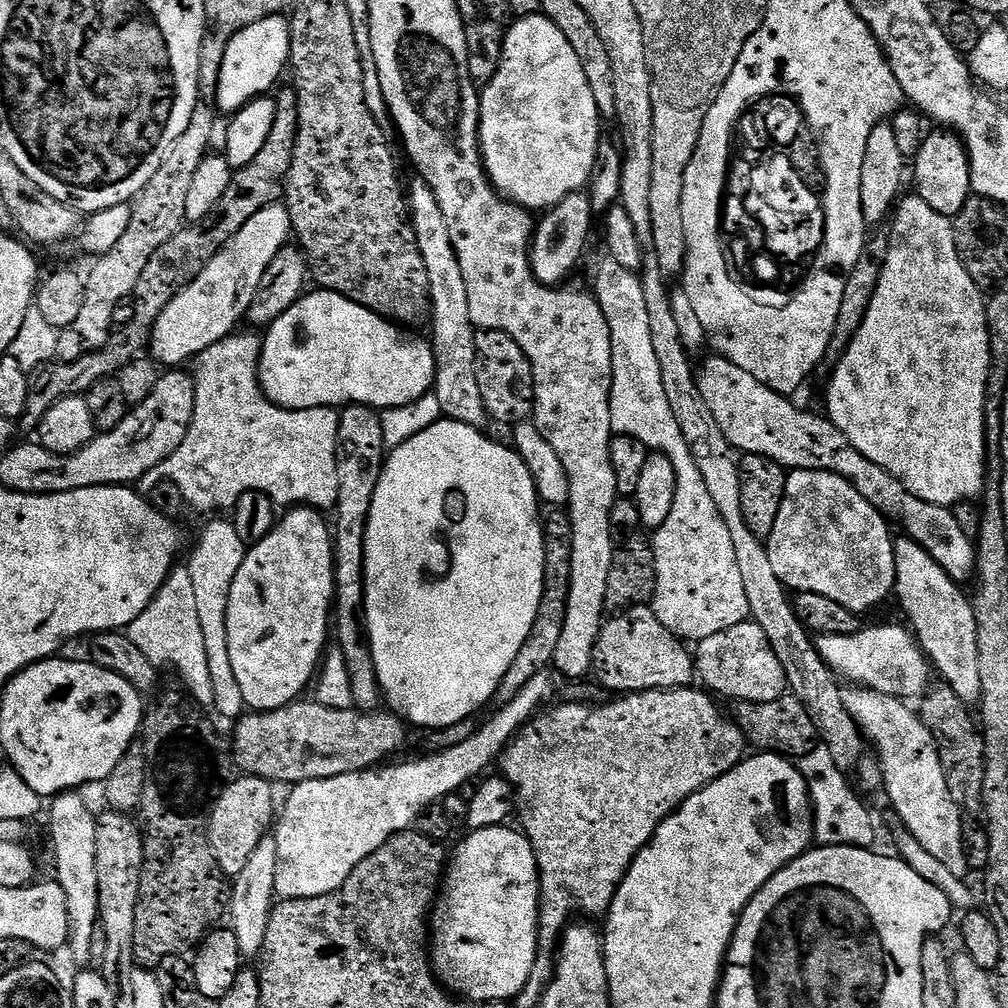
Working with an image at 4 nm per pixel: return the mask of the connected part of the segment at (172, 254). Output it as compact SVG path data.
M292 90L282 93L281 96L277 95L275 101L276 117L274 118L274 126L270 126L270 134L266 138L266 146L262 146L262 150L258 150L258 155L251 162L246 162L246 166L235 169L232 185L228 187L226 194L222 194L222 202L218 202L218 206L206 219L189 223L181 228L178 234L174 234L174 238L170 238L170 242L158 246L158 250L154 250L154 258L150 258L150 262L146 262L146 270L142 270L142 278L138 282L134 293L136 313L133 314L132 321L125 326L124 332L117 331L109 338L106 346L102 346L96 352L86 354L74 362L69 364L53 362L31 373L28 381L26 410L18 421L19 427L23 431L25 428L26 431L35 433L39 429L42 418L46 418L50 406L54 406L59 400L67 396L84 396L99 380L115 377L131 360L137 359L143 353L140 351L143 348L145 351L149 347L152 338L152 327L156 325L162 312L170 306L173 298L187 284L194 282L194 278L198 278L198 274L202 274L202 270L206 270L208 263L222 251L226 246L226 242L230 242L230 238L234 234L238 234L238 230L242 230L242 226L246 226L246 222L250 222L250 218L254 218L254 214L258 214L258 210L262 210L271 204L281 203L285 199L288 175L292 172L292 151L296 145L298 102L296 101L295 91Z

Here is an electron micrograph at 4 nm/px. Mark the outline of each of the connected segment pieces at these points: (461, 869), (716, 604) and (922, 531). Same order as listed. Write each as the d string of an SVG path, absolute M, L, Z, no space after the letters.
M508 827L477 828L467 833L456 857L451 857L430 917L430 963L436 979L449 993L468 1002L519 997L536 965L540 868L527 835Z
M604 258L604 261L600 264L600 269L596 272L596 288L594 287L594 295L596 301L602 306L602 310L606 314L606 322L610 326L610 342L612 343L610 422L612 423L612 431L618 436L638 438L638 442L645 444L653 453L668 456L676 470L676 511L670 514L670 518L666 518L666 522L662 522L660 528L655 529L653 536L656 537L651 537L650 540L652 549L654 550L654 558L656 559L656 593L652 596L650 607L652 613L658 618L658 622L662 622L662 626L666 626L666 630L670 630L685 642L691 642L691 640L693 640L693 642L699 642L706 638L710 638L714 634L722 634L722 630L730 630L730 626L738 626L749 619L751 613L750 602L746 596L746 586L744 586L742 582L742 573L738 570L738 558L734 558L734 542L730 542L730 530L726 528L726 522L722 520L722 514L718 512L718 506L714 504L714 498L710 496L710 490L706 488L706 482L702 480L702 474L698 470L698 466L694 462L694 458L690 454L686 442L682 438L682 430L678 426L678 422L670 410L670 402L666 398L666 390L662 386L662 370L658 366L658 358L654 355L654 338L650 334L650 318L646 318L646 300L643 297L640 276L624 266L619 266L618 262L614 262L611 258Z
M713 354L704 365L699 365L696 381L706 406L710 406L710 414L714 414L714 422L718 422L718 426L722 426L722 434L726 434L726 438L732 443L732 447L737 453L765 456L778 462L785 470L818 470L819 472L833 472L835 476L841 476L843 480L852 483L858 490L858 494L862 494L866 498L866 502L870 502L870 506L878 509L889 521L900 520L901 526L908 531L905 532L907 539L922 545L934 558L934 562L938 562L938 566L942 566L942 570L946 570L950 579L965 582L964 580L971 581L975 577L976 545L973 537L964 533L959 518L954 514L955 511L946 506L938 506L934 502L926 502L922 498L910 494L910 490L906 490L906 486L902 486L902 482L898 482L898 478L894 478L894 474L882 470L882 466L870 462L870 458L866 458L866 454L854 450L850 438L846 438L846 434L842 434L842 430L838 430L838 426L834 426L831 420L823 415L820 415L821 417L811 416L808 412L799 412L788 401L791 399L785 393L770 390L770 386L758 382L758 378L754 378L754 374L746 374L746 370L742 370L742 366L734 366L734 362L730 362L719 354Z

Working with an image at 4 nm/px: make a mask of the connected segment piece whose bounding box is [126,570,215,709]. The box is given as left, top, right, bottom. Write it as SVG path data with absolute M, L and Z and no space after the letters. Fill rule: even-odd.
M176 570L164 581L156 597L148 603L148 608L134 622L129 624L126 635L141 650L144 660L153 660L156 664L169 664L182 679L188 683L190 691L204 708L211 709L215 705L214 682L210 680L210 662L206 656L206 638L202 634L202 622L198 616L198 597L194 594L194 582L187 571Z

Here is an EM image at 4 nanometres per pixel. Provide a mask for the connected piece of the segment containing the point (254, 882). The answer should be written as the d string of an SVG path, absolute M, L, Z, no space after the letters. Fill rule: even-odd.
M269 834L264 837L264 841L258 846L258 850L254 850L254 854L250 858L250 862L246 864L243 870L234 877L233 886L230 888L230 912L232 908L232 920L234 931L238 938L238 946L240 947L241 957L245 961L252 960L256 955L265 951L264 939L268 933L268 923L272 917L272 909L277 903L276 894L276 871L278 870L278 846L276 845L275 835Z

